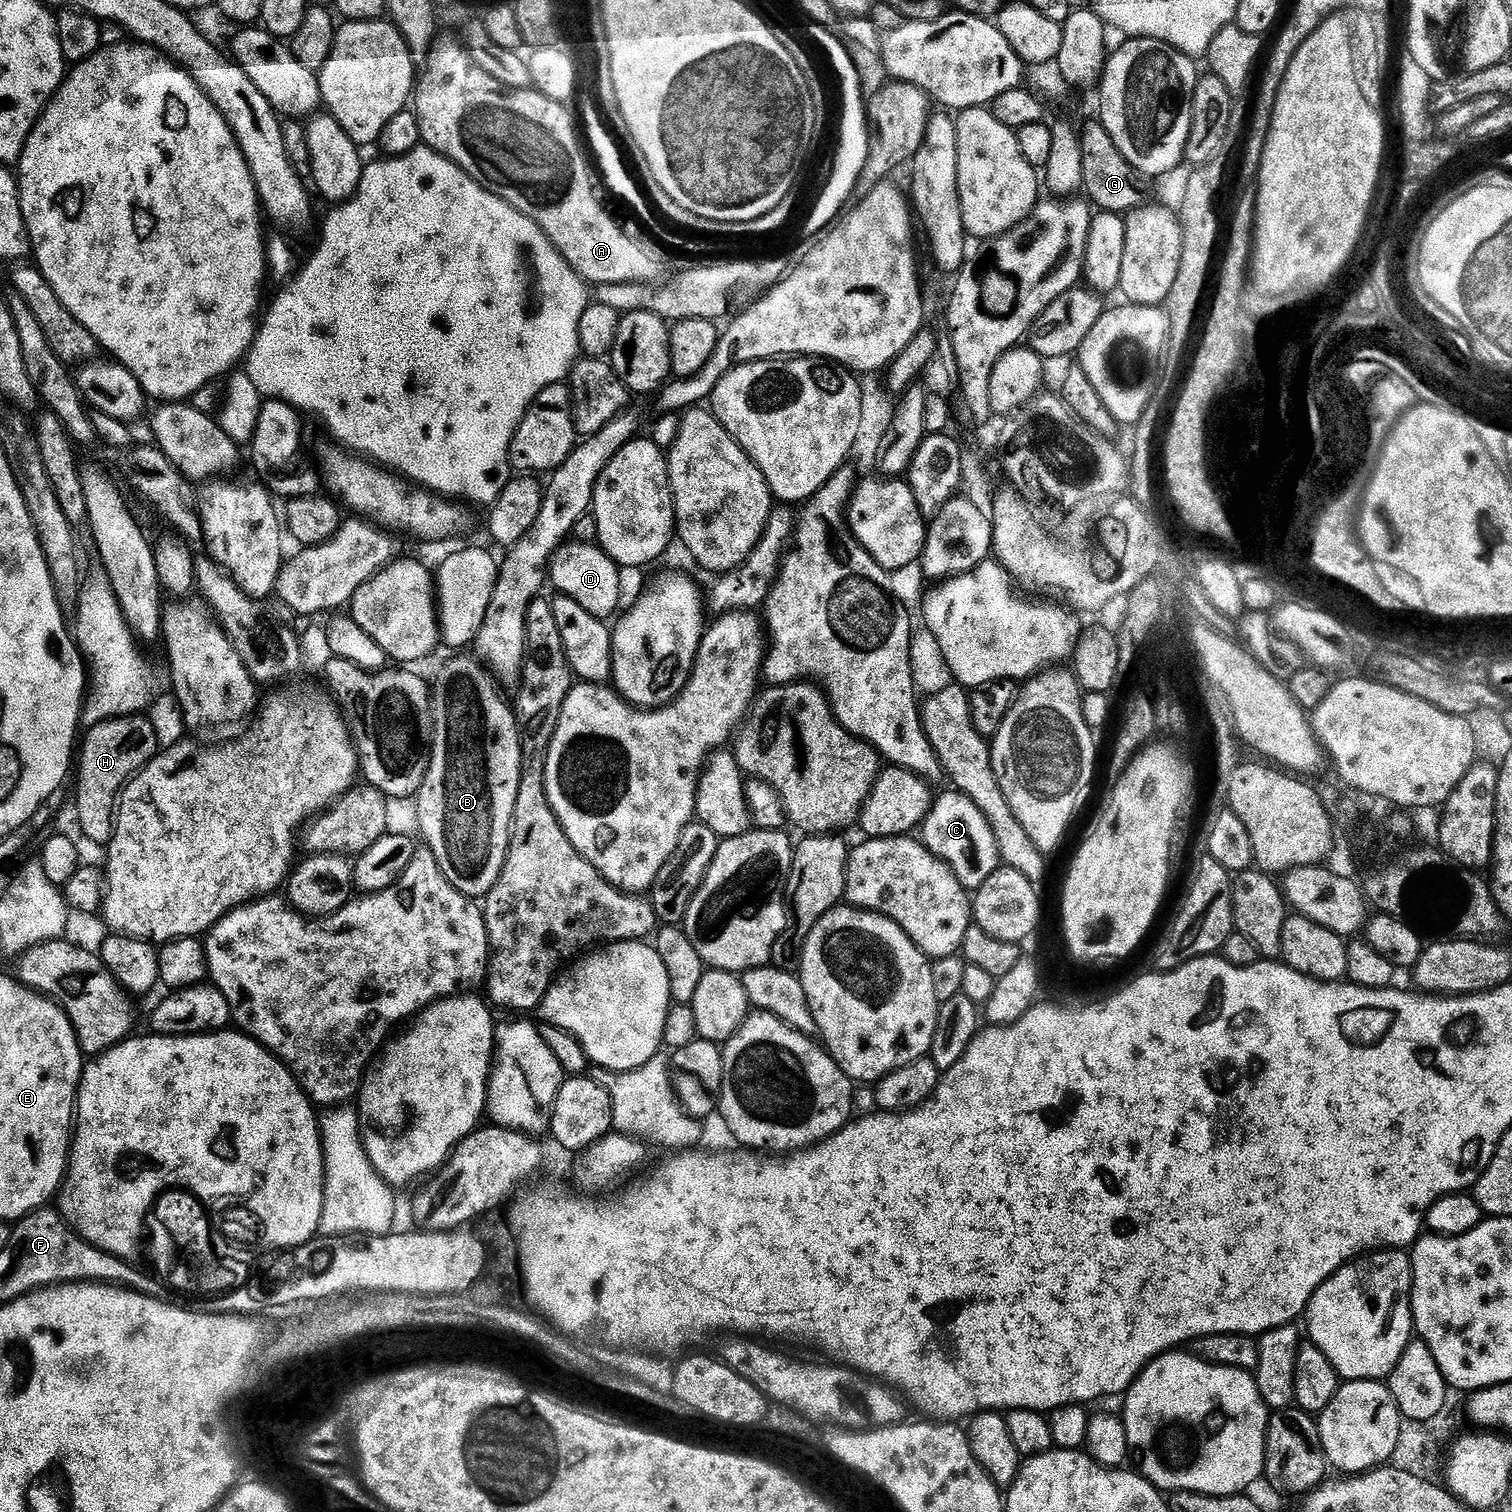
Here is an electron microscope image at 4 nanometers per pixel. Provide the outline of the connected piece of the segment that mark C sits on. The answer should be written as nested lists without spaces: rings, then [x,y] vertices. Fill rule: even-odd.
[[[949,790],[933,799],[933,804],[918,828],[918,838],[941,861],[948,864],[963,888],[975,890],[1001,867],[998,842],[990,823],[974,801],[962,792]]]

